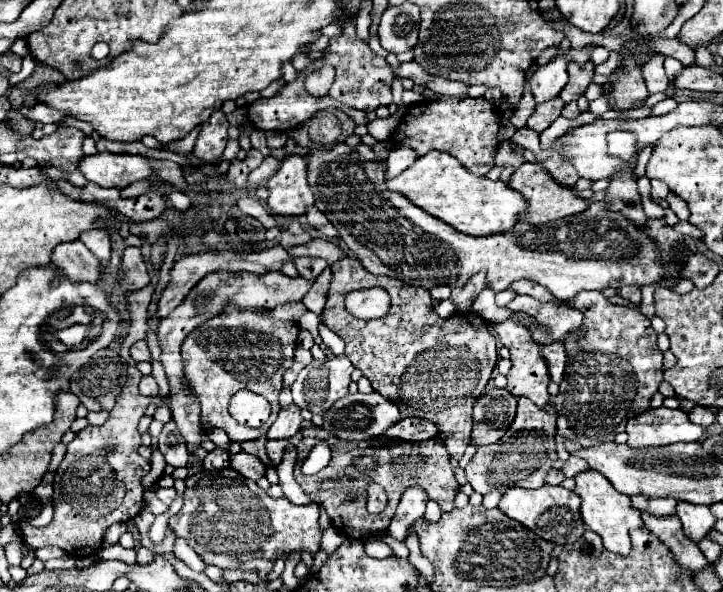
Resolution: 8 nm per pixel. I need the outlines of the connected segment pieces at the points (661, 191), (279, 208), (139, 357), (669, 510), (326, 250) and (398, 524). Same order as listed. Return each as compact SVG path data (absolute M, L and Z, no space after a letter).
M653 179L651 180L651 198L653 200L663 200L669 194L669 186L665 182Z
M291 154L267 180L267 204L271 212L283 216L301 216L313 204L313 192L307 184L305 164L307 162L303 156Z
M141 340L141 342L137 342L137 344L133 344L133 346L131 346L131 358L133 358L133 360L137 360L137 362L151 360L151 352L149 352L149 348L147 348L147 342L145 342L145 340Z
M633 496L631 502L633 502L633 508L637 508L639 512L649 512L653 516L673 516L675 514L675 506L677 506L677 500L673 500L673 498L645 500L645 498Z
M315 238L307 244L295 246L295 248L289 250L289 254L293 254L293 256L317 256L317 258L327 260L329 264L347 258L347 252L341 246L337 246L335 242L325 240L325 238Z
M409 488L403 496L401 502L397 506L397 512L393 516L393 520L388 527L388 533L397 540L405 540L407 530L411 524L415 524L423 512L425 512L425 504L427 504L427 494L423 488Z

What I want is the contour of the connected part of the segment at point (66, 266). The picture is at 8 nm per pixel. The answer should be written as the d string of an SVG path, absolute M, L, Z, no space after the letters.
M81 240L63 242L53 248L53 264L63 268L71 280L99 280L103 274L101 262L87 250Z

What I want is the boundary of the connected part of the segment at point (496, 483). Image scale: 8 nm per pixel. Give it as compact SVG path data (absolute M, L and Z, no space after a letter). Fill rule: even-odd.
M519 396L517 404L517 418L513 424L543 424L541 430L521 430L521 432L509 432L495 444L479 446L475 456L465 466L467 482L473 486L475 492L487 494L491 490L505 492L511 486L523 486L523 488L539 488L545 484L545 476L551 470L553 462L557 460L555 450L555 434L557 434L557 410L553 404L547 404L545 408L537 408L529 398Z

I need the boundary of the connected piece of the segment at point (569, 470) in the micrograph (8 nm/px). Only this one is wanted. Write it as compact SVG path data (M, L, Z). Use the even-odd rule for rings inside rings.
M569 456L569 460L567 460L565 466L563 466L563 472L565 472L567 478L573 478L575 474L579 474L579 472L587 472L587 470L589 470L587 462L581 460L581 458L577 458L577 456Z

